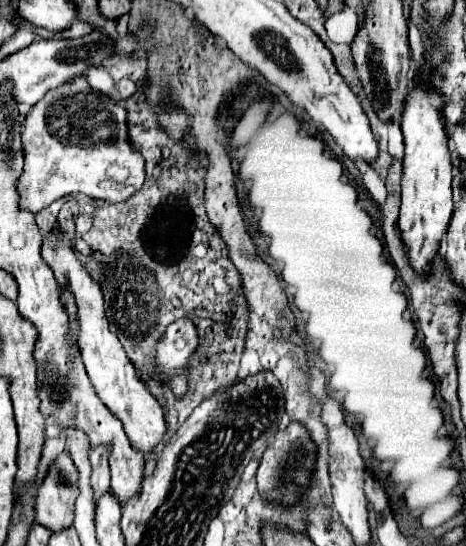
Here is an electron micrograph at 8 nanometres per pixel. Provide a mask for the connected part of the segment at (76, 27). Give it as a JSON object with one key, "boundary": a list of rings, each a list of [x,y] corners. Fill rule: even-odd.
{"boundary":[[[78,20],[73,23],[71,28],[62,33],[62,38],[77,39],[91,33],[93,30],[94,26],[92,24],[87,21]]]}

